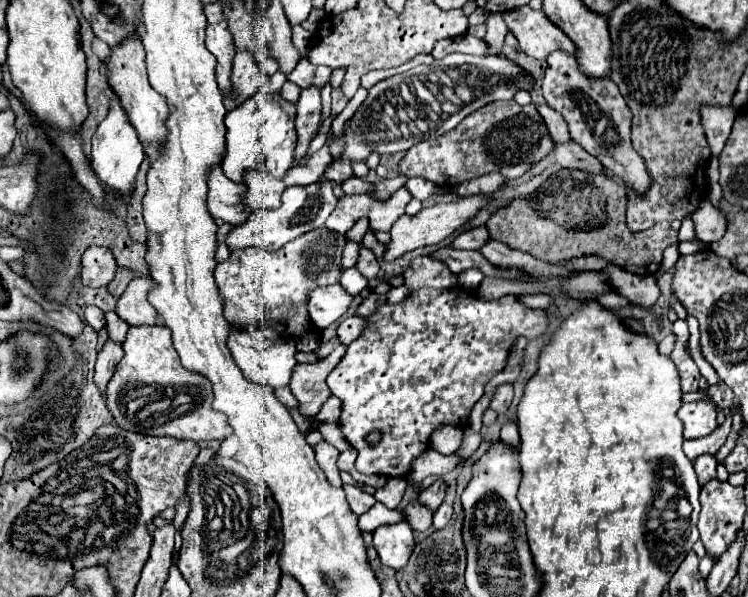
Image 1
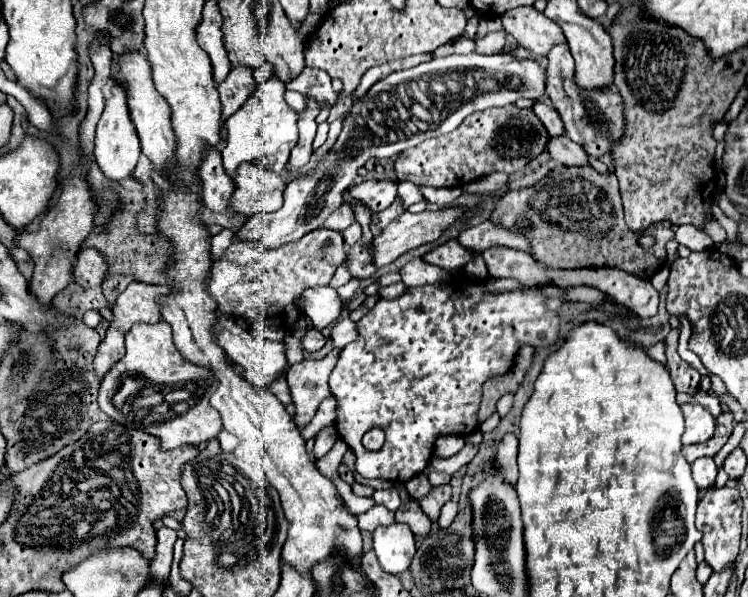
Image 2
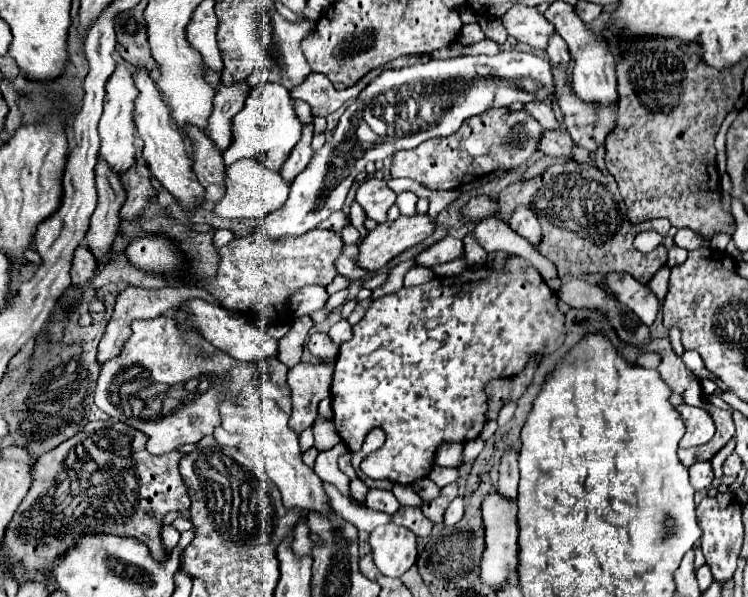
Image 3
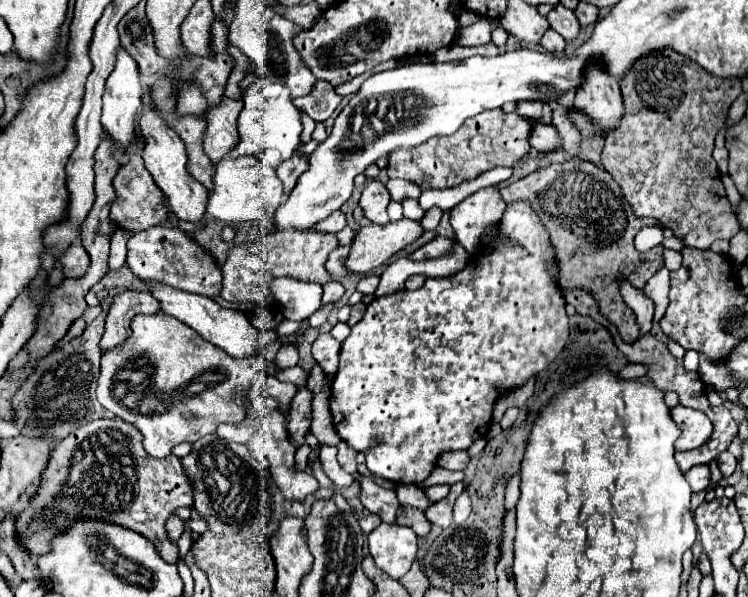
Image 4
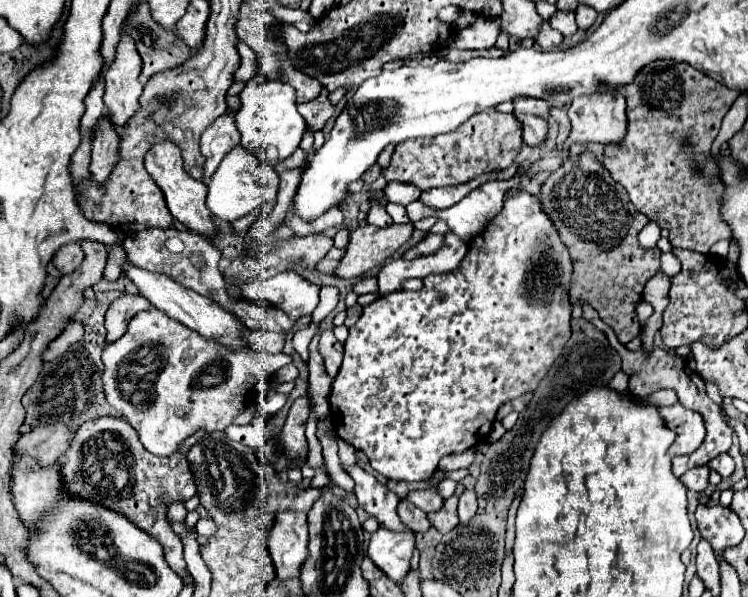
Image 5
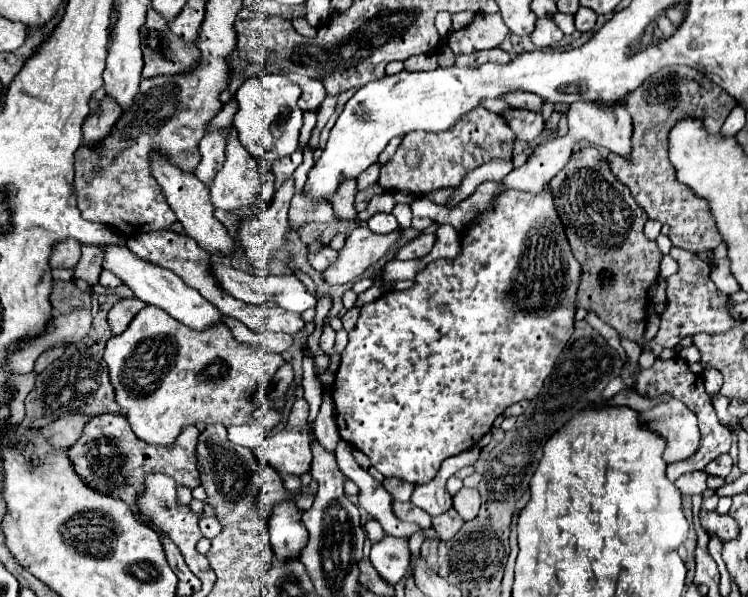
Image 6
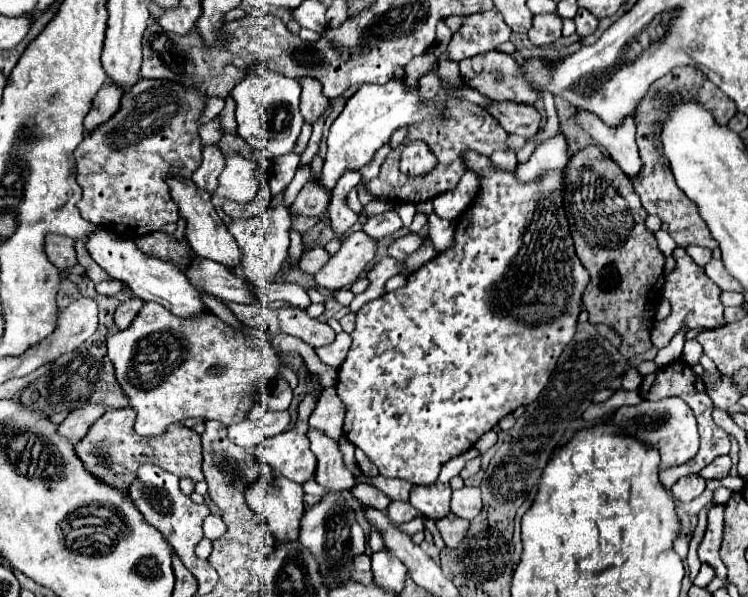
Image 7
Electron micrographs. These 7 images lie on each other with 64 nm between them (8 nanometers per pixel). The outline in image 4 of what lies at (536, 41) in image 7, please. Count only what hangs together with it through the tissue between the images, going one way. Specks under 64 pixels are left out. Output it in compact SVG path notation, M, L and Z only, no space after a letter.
M552 28L542 36L542 42L540 42L540 46L544 46L546 50L550 50L552 54L556 54L556 56L562 56L564 54L564 46L566 46L566 40L558 34L558 32L554 32Z

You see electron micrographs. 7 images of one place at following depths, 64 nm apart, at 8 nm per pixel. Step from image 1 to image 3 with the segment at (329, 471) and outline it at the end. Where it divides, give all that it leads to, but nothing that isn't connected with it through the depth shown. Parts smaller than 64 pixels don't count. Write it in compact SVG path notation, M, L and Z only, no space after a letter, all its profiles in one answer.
M316 416L312 428L314 428L314 446L320 452L322 450L328 450L328 448L332 448L332 446L336 446L340 442L340 436L338 436L332 420L326 420L322 416Z

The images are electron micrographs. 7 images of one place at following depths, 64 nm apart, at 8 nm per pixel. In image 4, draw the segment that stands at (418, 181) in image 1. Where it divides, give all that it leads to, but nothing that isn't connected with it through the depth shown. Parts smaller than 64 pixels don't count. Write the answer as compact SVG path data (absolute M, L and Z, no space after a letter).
M404 200L402 206L404 206L404 218L410 218L410 220L422 220L422 216L426 214L426 212L420 208L418 200Z

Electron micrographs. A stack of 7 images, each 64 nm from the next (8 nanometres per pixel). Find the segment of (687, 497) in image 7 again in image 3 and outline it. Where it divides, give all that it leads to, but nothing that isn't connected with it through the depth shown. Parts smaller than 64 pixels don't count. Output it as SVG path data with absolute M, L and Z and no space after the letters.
M698 462L698 464L692 464L688 468L690 472L690 484L694 484L696 490L704 490L712 484L714 480L714 472L712 472L712 466L710 462Z

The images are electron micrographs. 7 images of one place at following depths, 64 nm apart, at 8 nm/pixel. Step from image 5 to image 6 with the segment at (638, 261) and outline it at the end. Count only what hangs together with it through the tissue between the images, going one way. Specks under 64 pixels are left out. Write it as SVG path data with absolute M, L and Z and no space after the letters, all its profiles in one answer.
M594 146L582 148L580 152L572 154L570 162L562 168L562 172L558 172L558 176L552 178L552 182L548 186L554 192L554 202L556 202L558 214L562 216L562 224L566 226L566 236L570 240L572 252L584 268L576 306L584 308L588 312L594 312L600 320L604 320L606 324L616 328L620 338L628 338L628 340L634 340L640 346L644 346L646 308L648 308L648 304L652 304L650 288L658 282L660 260L662 260L662 252L660 252L658 244L654 240L648 240L642 232L644 224L648 220L646 212L632 198L630 190L622 182L616 180L606 158L602 158L602 154Z

